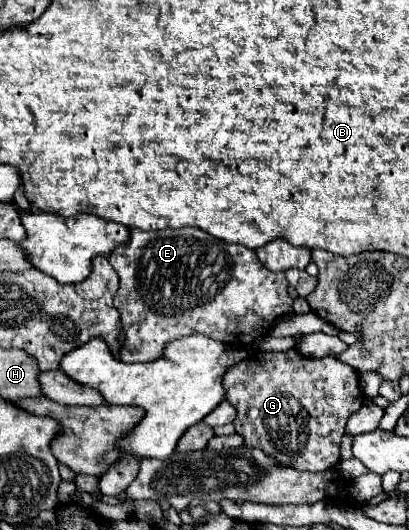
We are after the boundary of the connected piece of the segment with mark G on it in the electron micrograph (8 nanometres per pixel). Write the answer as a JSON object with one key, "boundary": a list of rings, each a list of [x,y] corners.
{"boundary":[[[295,349],[283,353],[257,353],[253,359],[237,363],[229,369],[229,375],[225,375],[225,391],[229,395],[227,401],[237,409],[237,419],[233,425],[245,439],[247,449],[257,447],[279,465],[309,473],[321,473],[333,469],[339,463],[339,447],[345,433],[345,423],[355,411],[359,411],[365,401],[357,371],[353,367],[341,363],[337,357],[307,359]]]}

